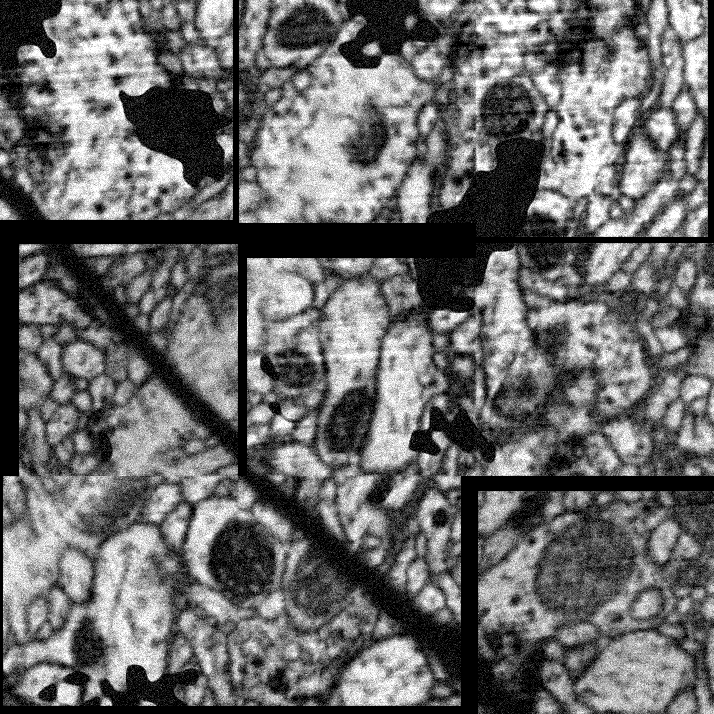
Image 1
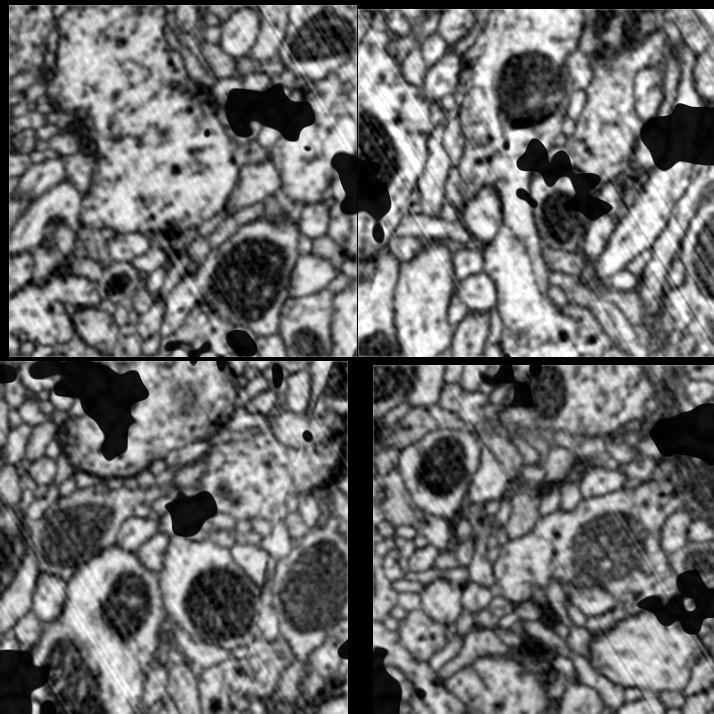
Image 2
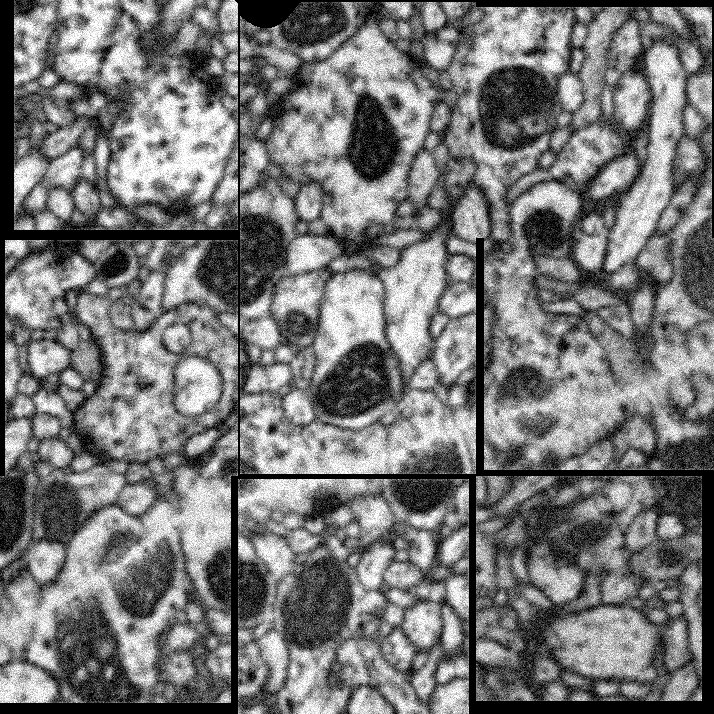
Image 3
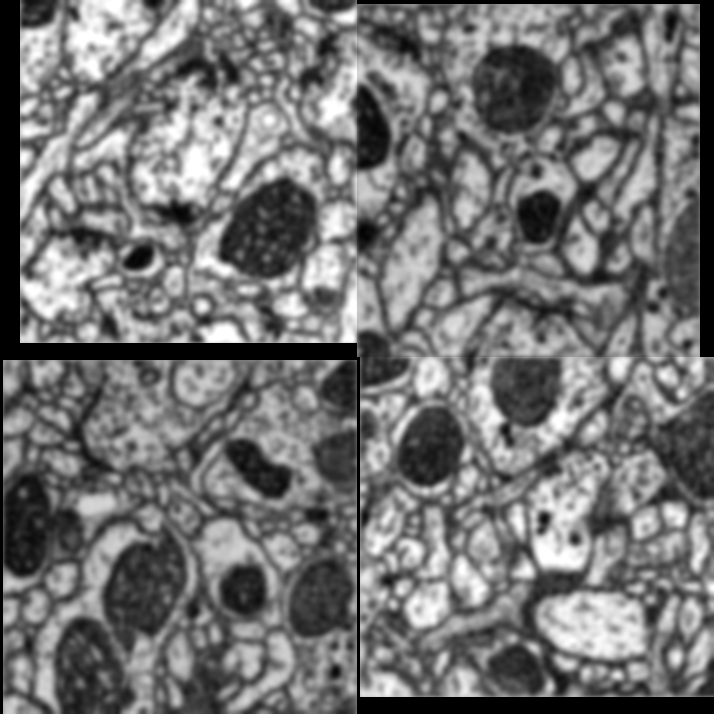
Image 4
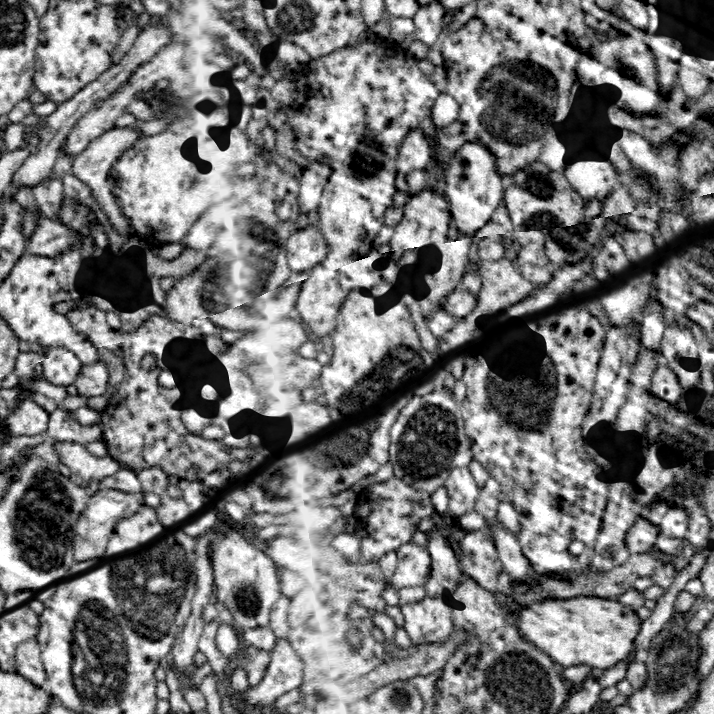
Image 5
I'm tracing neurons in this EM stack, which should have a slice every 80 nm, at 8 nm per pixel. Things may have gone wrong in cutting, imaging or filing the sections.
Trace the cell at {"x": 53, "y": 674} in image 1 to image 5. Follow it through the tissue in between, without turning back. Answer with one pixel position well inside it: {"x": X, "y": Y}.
{"x": 7, "y": 699}

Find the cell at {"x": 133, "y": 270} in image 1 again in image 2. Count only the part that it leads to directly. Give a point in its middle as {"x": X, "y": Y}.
{"x": 124, "y": 248}

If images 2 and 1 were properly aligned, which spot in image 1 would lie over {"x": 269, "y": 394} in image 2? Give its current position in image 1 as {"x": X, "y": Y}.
{"x": 270, "y": 420}

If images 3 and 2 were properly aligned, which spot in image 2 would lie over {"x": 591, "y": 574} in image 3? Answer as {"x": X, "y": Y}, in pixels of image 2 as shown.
{"x": 617, "y": 581}

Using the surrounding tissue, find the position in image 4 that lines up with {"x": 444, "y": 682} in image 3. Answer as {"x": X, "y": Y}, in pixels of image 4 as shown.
{"x": 449, "y": 651}

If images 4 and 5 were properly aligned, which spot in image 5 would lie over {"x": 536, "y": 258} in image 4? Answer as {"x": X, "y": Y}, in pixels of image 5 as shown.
{"x": 570, "y": 273}

